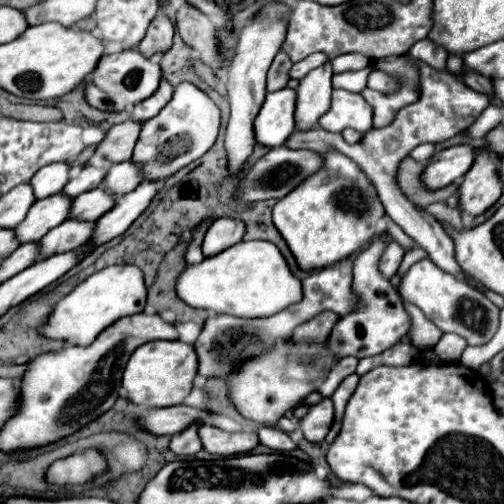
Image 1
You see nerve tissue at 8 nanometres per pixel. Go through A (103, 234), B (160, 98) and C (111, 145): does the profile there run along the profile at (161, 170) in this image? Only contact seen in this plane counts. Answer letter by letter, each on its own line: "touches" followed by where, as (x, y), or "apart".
A: touches (152, 180)
B: touches (161, 109)
C: touches (136, 141)

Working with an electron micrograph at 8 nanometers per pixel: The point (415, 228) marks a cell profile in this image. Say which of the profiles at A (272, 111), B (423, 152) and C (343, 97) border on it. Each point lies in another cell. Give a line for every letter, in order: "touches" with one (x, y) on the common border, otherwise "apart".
A: touches (288, 135)
B: touches (421, 144)
C: touches (328, 130)

